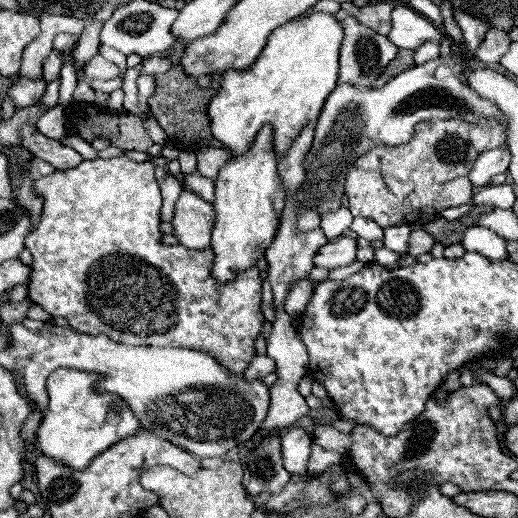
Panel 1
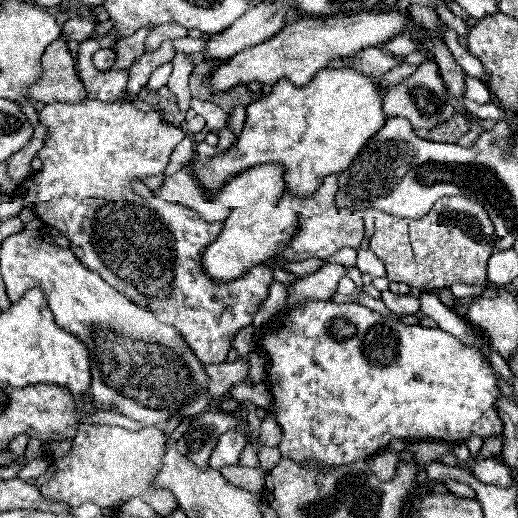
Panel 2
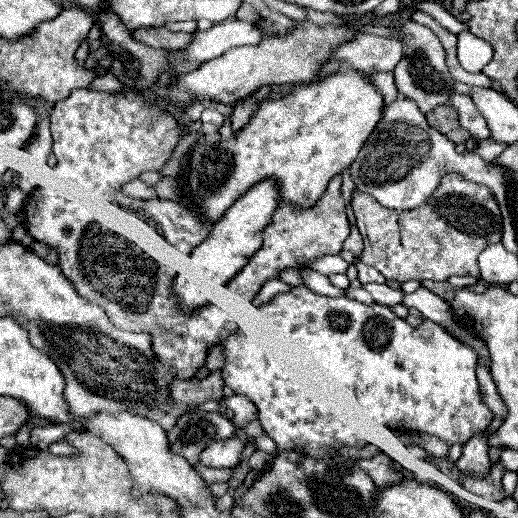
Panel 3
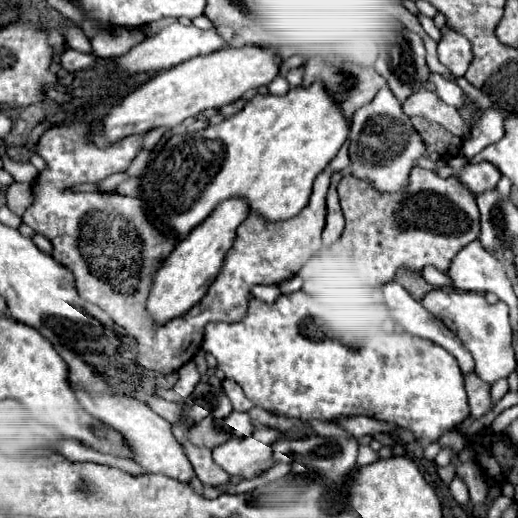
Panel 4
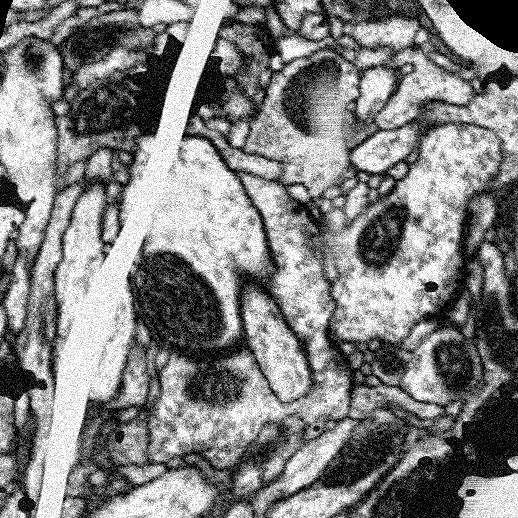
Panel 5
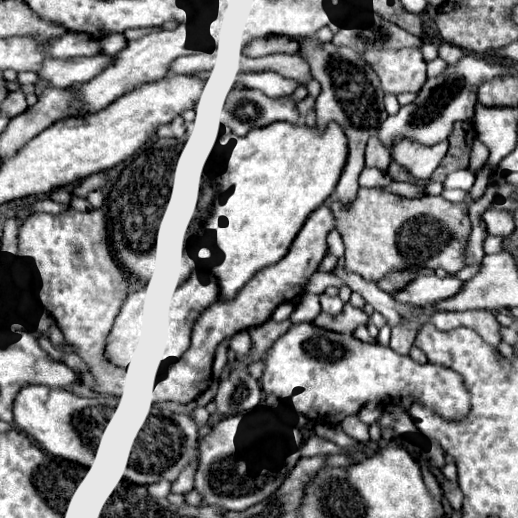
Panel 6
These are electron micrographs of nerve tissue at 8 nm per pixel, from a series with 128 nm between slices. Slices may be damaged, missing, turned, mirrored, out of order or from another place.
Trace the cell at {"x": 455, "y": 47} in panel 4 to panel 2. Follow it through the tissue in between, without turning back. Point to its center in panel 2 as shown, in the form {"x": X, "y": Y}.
{"x": 476, "y": 91}

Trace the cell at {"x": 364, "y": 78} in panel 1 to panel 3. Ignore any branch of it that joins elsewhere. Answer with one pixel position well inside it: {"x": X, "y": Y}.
{"x": 423, "y": 75}

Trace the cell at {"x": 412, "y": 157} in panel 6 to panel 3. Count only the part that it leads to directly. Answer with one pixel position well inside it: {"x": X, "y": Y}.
{"x": 469, "y": 118}

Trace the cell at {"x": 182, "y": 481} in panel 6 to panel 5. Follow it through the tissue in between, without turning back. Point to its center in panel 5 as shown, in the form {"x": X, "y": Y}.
{"x": 367, "y": 399}

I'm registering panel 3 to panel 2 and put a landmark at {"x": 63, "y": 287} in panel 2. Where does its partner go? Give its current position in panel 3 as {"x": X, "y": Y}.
{"x": 43, "y": 300}

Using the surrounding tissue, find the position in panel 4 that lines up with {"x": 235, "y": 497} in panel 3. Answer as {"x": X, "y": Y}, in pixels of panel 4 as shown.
{"x": 250, "y": 498}

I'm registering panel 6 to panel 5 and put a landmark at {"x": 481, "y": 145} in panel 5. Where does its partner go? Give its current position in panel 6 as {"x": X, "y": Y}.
{"x": 460, "y": 409}

